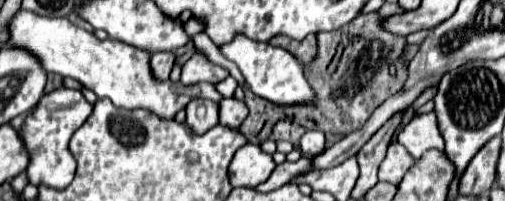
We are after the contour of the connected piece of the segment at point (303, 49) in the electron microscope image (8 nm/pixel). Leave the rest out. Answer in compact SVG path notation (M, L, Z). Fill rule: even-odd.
M309 34L305 40L293 40L289 36L275 36L269 40L269 44L273 46L279 46L279 48L285 48L287 52L291 52L301 64L309 64L313 62L315 54L317 54L317 36L315 34Z

